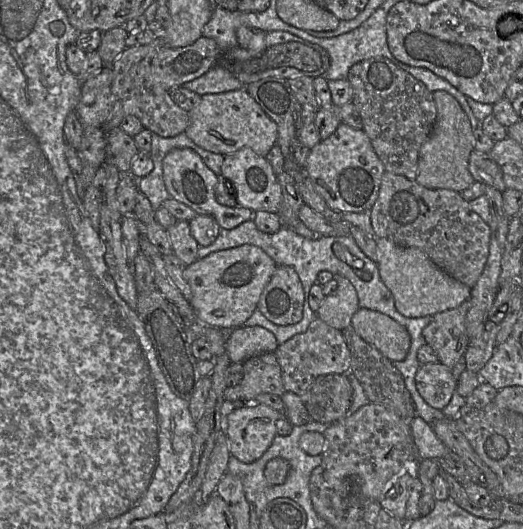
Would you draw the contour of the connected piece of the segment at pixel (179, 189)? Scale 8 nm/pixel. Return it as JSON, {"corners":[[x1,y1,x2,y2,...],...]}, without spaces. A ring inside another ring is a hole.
{"corners":[[175,148,163,159,163,180,169,195,189,206,198,215,212,216,222,229,233,229,241,223,253,220,253,211,239,205,228,207,219,204,215,198,218,175,203,162,199,154,191,148]]}

